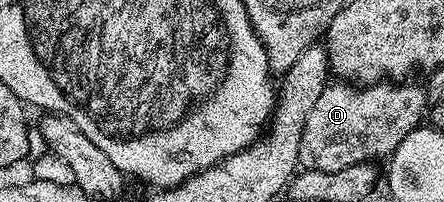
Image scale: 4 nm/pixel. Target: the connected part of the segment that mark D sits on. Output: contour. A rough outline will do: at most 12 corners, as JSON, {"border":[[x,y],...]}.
{"border":[[420,84],[326,85],[300,168],[392,157],[427,113]]}

